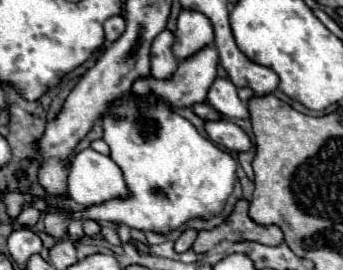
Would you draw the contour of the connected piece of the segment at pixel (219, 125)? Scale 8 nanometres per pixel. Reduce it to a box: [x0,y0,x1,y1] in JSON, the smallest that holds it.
[205,119,251,151]

